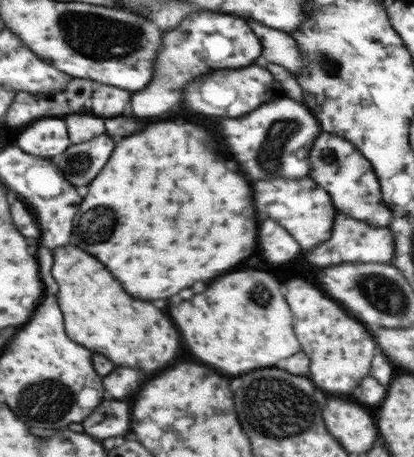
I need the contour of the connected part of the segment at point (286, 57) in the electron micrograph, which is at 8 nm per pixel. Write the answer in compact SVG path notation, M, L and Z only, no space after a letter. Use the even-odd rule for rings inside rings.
M246 19L246 23L250 23L250 27L254 27L254 35L262 39L262 57L268 63L276 63L292 75L302 69L304 59L300 57L300 49L296 49L294 38L290 39L286 33L268 29L258 21L254 23L254 19Z

